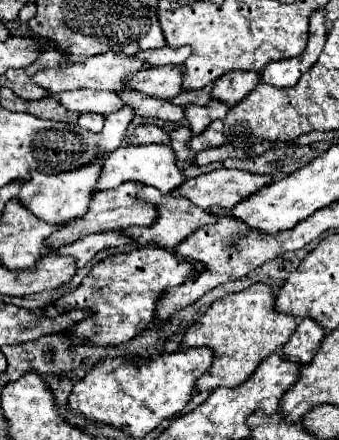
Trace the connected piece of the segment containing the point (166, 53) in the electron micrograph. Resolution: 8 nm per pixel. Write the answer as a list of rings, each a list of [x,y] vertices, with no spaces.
[[[188,45],[178,47],[178,49],[162,47],[162,49],[154,49],[154,51],[144,51],[144,53],[140,53],[140,55],[142,55],[142,59],[146,59],[146,63],[150,63],[152,67],[168,65],[168,63],[182,65],[182,61],[186,61],[186,57],[190,55],[190,47],[188,47]]]

